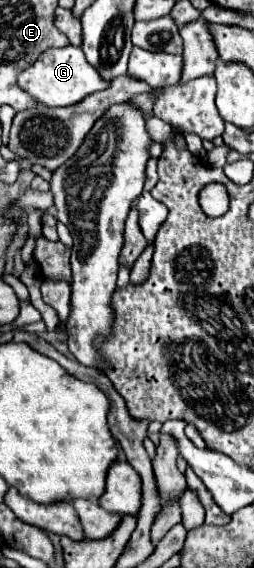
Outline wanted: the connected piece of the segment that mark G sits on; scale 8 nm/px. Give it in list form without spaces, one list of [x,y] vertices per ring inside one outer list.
[[[69,45],[63,49],[49,49],[47,53],[43,53],[39,61],[35,61],[35,65],[27,67],[19,75],[19,87],[47,107],[69,107],[83,101],[91,93],[107,89],[109,81],[105,81],[99,75],[99,71],[87,63],[79,47]]]

